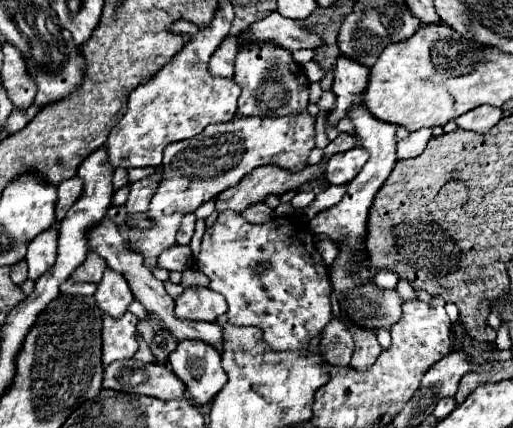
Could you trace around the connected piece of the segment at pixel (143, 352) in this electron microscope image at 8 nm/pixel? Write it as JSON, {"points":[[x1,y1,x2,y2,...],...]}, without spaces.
{"points":[[137,335,137,343,139,343,139,349,137,349,137,353,135,353,135,359,143,361,143,363,153,361,153,355,151,355,151,351,149,351,149,345,143,341,141,335]]}

